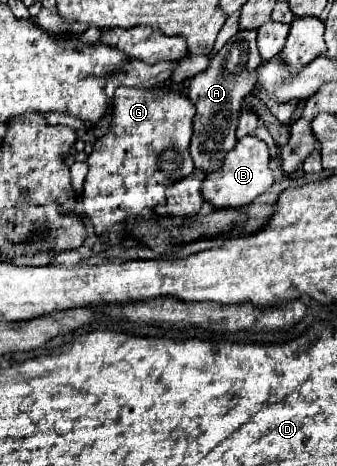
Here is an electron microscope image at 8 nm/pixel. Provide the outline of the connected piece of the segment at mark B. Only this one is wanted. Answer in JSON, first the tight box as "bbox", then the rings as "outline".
{"bbox":[201,137,273,207],"outline":[[[243,137],[237,145],[227,153],[223,167],[209,173],[201,185],[201,193],[205,201],[213,207],[241,207],[251,203],[257,195],[265,193],[273,185],[273,171],[269,169],[269,147],[257,137]]]}

